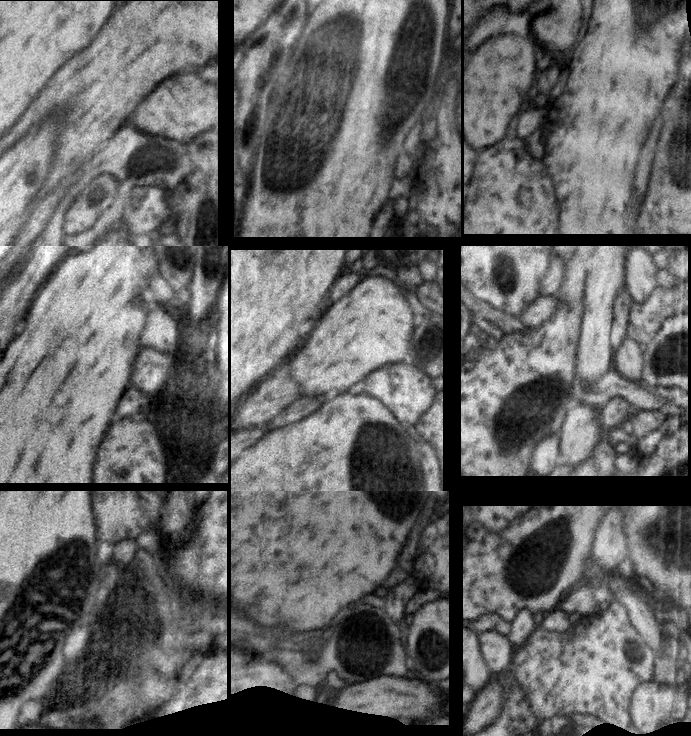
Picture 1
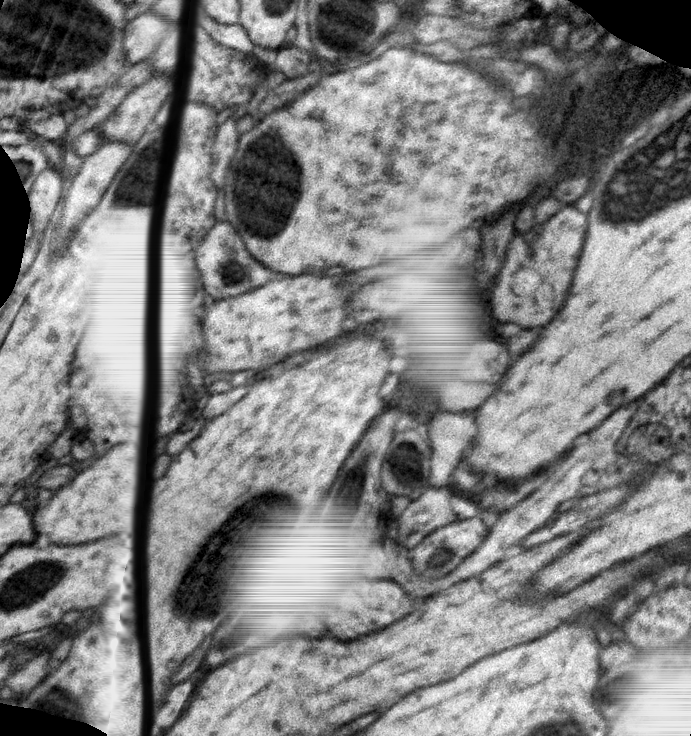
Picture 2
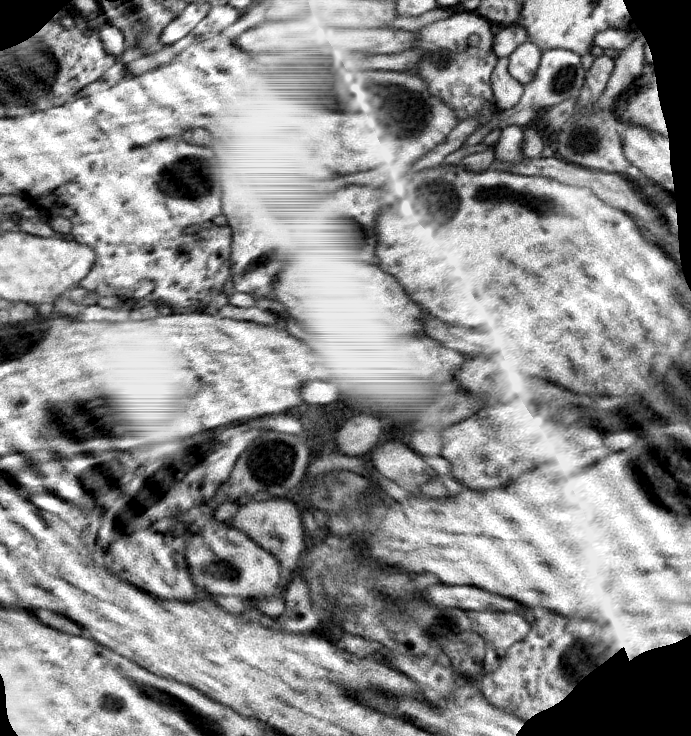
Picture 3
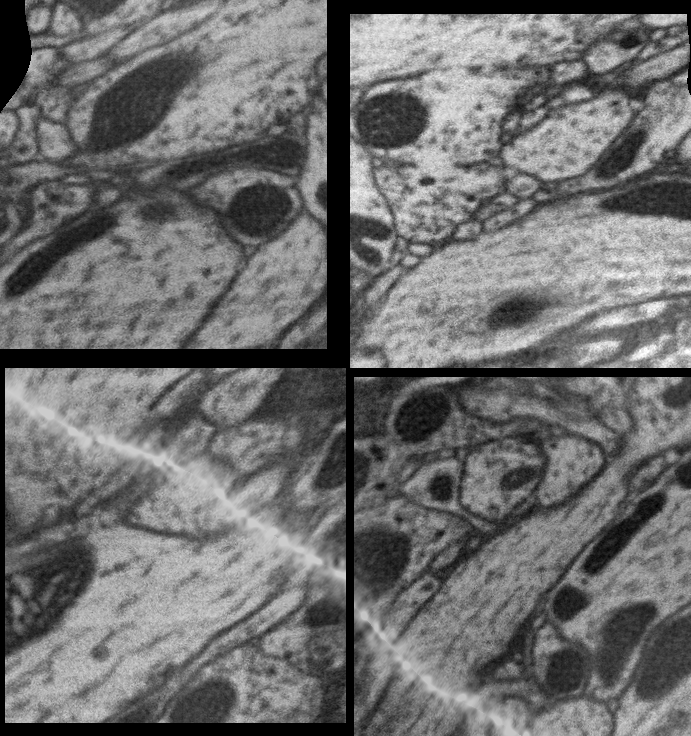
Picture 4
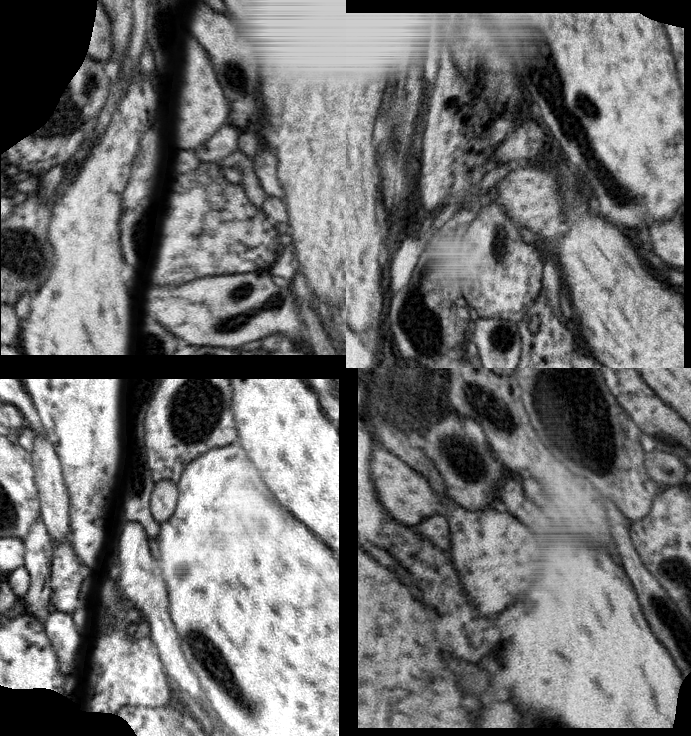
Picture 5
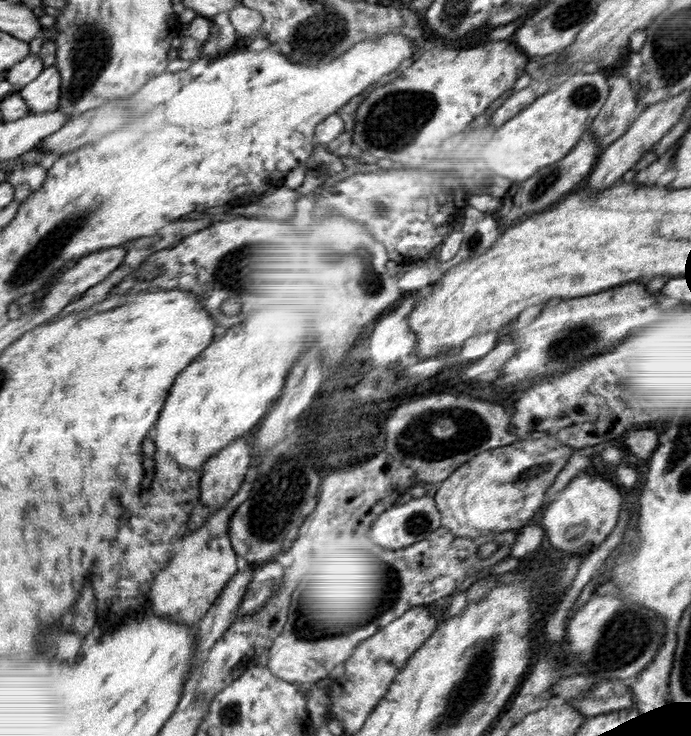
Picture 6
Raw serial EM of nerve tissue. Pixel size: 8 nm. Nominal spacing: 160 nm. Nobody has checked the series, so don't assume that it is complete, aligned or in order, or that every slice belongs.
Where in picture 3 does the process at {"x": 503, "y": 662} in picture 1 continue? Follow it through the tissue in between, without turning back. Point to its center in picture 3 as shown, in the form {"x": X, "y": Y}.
{"x": 523, "y": 61}

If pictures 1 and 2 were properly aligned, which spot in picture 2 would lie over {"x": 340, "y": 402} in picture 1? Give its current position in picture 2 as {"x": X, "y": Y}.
{"x": 282, "y": 272}

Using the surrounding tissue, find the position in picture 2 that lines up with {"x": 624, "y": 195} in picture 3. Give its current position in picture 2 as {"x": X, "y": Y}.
{"x": 421, "y": 32}

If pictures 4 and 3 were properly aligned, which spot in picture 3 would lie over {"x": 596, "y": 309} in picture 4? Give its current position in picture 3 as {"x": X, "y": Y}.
{"x": 51, "y": 444}

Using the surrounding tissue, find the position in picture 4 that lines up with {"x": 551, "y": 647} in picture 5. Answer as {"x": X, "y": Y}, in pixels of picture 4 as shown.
{"x": 125, "y": 583}

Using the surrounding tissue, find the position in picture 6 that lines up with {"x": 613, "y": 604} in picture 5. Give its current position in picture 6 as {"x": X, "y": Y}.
{"x": 177, "y": 680}

